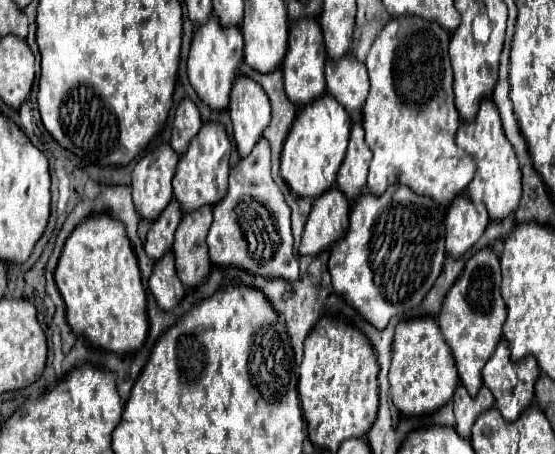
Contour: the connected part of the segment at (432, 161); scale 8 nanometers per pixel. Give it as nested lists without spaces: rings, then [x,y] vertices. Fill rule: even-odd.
[[[398,16],[380,30],[370,48],[366,58],[370,92],[362,118],[366,144],[374,152],[368,174],[368,190],[374,196],[388,186],[404,184],[422,196],[432,196],[440,208],[448,208],[474,178],[474,158],[454,142],[460,116],[454,106],[448,42],[450,34],[440,24]]]

